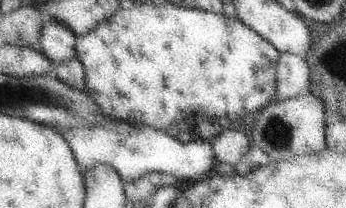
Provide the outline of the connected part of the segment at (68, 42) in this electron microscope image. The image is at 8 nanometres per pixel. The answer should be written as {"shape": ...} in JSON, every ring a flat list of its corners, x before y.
{"shape":[[54,18,44,20,38,48,54,66,76,56,75,47,78,38,62,22]]}

